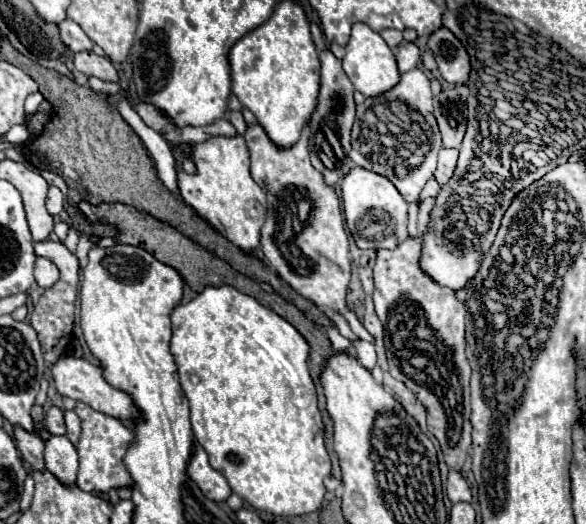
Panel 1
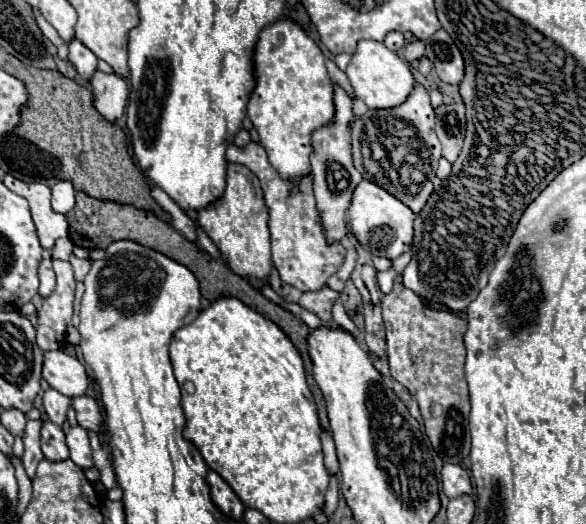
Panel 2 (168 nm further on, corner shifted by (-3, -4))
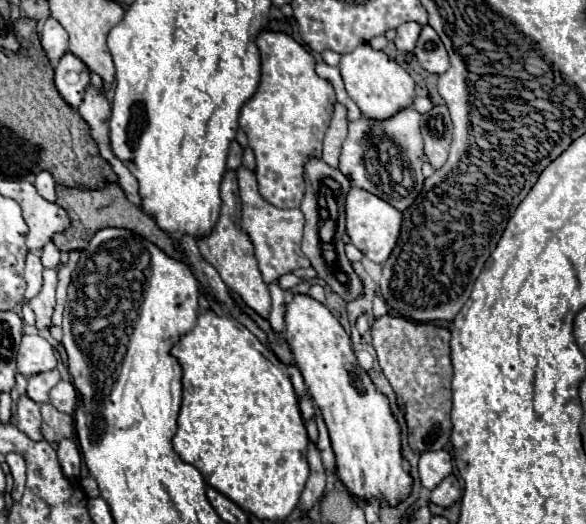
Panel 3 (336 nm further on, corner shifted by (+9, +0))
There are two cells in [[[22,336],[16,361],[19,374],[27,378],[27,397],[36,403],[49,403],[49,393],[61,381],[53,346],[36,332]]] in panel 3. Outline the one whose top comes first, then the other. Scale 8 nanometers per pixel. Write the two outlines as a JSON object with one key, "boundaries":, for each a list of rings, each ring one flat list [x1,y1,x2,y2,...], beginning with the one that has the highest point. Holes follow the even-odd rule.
{"boundaries":[[[26,332,22,336,16,354,17,369,25,378,56,370,58,365,53,346,40,334,32,333,34,335]],[[58,370,39,373,27,378,27,397,36,403,49,403,49,393,61,381]]]}

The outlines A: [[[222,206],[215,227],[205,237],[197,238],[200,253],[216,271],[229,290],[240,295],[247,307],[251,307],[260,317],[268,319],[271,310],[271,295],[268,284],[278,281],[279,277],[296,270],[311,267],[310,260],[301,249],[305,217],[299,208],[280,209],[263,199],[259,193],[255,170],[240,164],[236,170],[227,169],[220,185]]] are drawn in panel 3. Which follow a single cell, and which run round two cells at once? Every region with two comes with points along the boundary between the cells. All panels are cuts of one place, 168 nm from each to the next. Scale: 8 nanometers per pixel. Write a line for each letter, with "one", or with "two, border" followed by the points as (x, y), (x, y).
A: two, border (235, 170), (238, 198), (241, 204), (240, 228), (253, 245), (259, 272), (267, 284)

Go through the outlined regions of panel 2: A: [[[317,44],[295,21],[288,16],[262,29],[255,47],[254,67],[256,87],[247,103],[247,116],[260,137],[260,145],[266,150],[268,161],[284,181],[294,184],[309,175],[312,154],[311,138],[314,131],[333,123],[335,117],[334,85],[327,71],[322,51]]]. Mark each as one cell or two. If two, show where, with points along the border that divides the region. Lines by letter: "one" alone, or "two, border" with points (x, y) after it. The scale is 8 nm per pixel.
A: one

